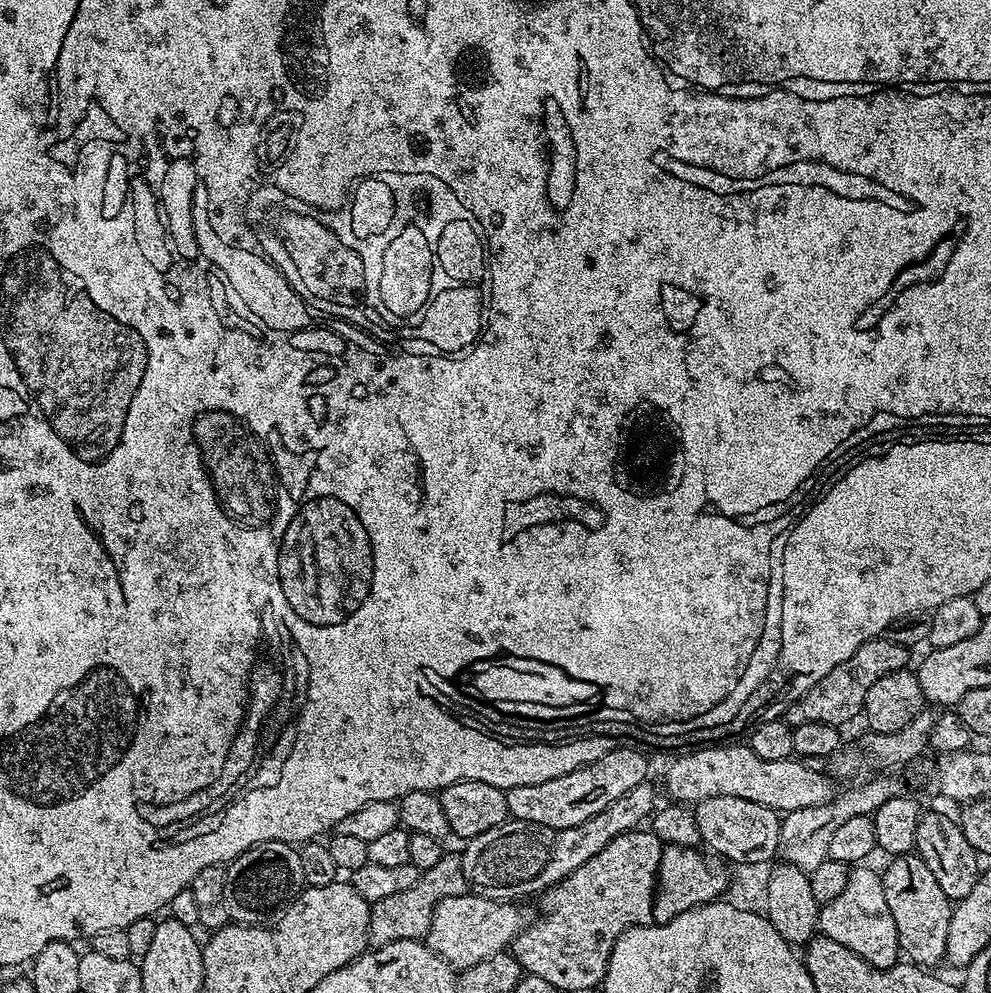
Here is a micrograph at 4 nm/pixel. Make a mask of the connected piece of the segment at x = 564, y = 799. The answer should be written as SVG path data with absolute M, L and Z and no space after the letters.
M625 747L606 754L595 764L584 764L562 778L538 782L534 786L514 786L506 791L506 806L511 819L530 822L538 826L565 828L578 826L586 818L594 818L610 802L618 802L622 794L630 794L634 786L645 783L648 777L648 760L639 747Z

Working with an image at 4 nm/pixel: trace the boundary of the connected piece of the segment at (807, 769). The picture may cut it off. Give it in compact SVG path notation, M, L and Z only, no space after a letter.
M728 742L721 746L709 746L709 747L701 747L700 746L700 747L697 747L695 750L688 750L688 751L685 751L683 754L680 754L680 755L685 754L685 756L678 757L677 760L674 761L673 764L670 765L668 768L668 792L670 795L672 795L671 799L673 801L679 802L685 806L688 806L688 805L691 805L693 802L699 802L699 801L705 800L706 798L714 798L715 796L725 796L726 798L746 798L750 802L758 802L758 806L766 806L767 808L774 809L774 811L776 811L777 814L783 814L786 812L793 812L794 810L806 810L806 806L822 806L826 802L830 802L832 799L834 799L836 797L836 795L838 795L838 787L836 788L835 782L832 781L830 777L823 776L823 774L820 772L815 772L815 770L812 769L815 767L813 767L813 765L811 763L805 762L803 759L789 758L786 760L779 760L778 762L770 762L770 758L758 758L758 754L754 754L754 750L752 748L748 747L747 743L744 743L744 742L740 742L740 744L732 744L732 743L736 743L736 742Z

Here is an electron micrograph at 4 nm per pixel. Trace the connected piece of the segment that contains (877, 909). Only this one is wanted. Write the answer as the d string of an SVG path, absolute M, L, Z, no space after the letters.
M868 866L853 867L848 873L846 890L842 890L841 896L834 898L834 902L821 907L818 928L823 935L834 938L834 942L842 942L846 950L854 950L858 958L875 968L890 968L901 955L898 930L894 926L894 917L890 915L890 906L886 906L881 873L864 867Z

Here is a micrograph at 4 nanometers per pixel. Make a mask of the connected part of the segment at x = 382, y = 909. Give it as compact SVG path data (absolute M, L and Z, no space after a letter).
M446 852L430 870L421 872L418 882L401 894L391 895L388 900L380 899L370 906L371 920L368 941L372 948L381 948L390 942L425 939L432 925L436 904L446 897L467 895L470 890L468 879L462 870L460 856Z

